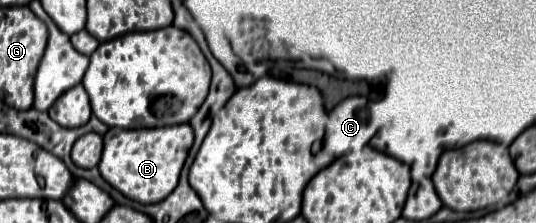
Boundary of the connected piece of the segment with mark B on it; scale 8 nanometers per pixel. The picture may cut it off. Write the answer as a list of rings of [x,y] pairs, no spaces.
[[[189,123],[140,129],[113,127],[105,133],[105,149],[99,163],[103,179],[119,189],[125,197],[139,203],[163,201],[179,181],[179,173],[193,145],[193,129]]]

